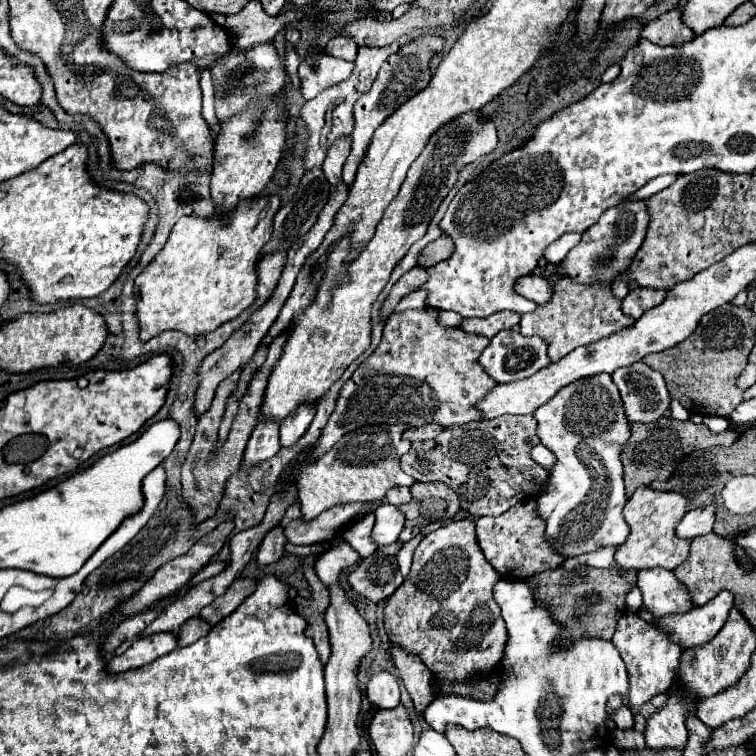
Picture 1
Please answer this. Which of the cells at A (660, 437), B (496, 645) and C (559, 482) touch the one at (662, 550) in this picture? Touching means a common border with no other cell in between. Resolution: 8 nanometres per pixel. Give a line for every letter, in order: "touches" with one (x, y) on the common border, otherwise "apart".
A: touches (638, 487)
B: apart
C: touches (625, 522)

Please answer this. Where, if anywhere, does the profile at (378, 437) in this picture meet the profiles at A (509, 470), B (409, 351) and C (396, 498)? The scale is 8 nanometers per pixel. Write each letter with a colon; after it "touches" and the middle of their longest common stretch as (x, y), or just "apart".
A: touches (401, 466)
B: touches (356, 429)
C: touches (394, 487)

